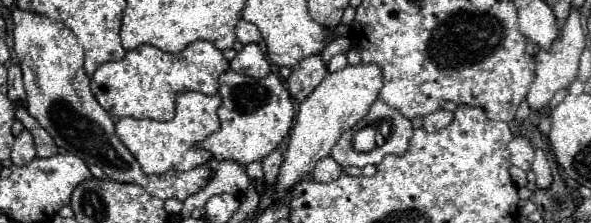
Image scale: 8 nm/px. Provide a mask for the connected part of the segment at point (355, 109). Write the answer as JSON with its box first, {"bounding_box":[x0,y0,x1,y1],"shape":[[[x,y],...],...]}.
{"bounding_box":[273,63,383,195],"shape":[[[377,63],[347,65],[337,73],[329,73],[319,83],[319,87],[299,105],[297,121],[289,137],[289,151],[279,173],[279,183],[273,185],[273,193],[277,191],[281,195],[285,189],[301,181],[301,177],[309,173],[321,157],[329,155],[331,147],[337,143],[341,133],[367,117],[371,105],[379,99],[381,87],[383,87],[383,71],[379,69]]]}

